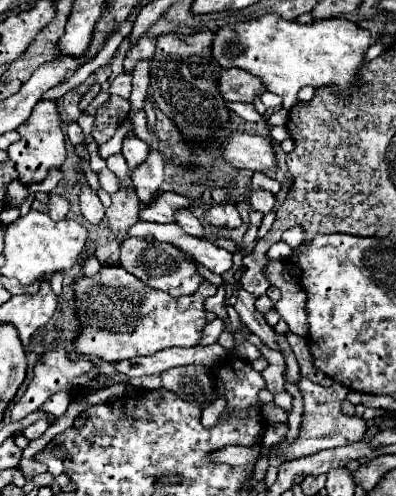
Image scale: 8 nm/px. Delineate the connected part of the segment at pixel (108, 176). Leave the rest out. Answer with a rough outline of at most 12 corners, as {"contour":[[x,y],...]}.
{"contour":[[106,167],[98,171],[100,189],[118,191],[118,179]]}

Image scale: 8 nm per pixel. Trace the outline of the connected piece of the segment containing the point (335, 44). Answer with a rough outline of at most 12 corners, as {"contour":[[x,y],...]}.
{"contour":[[276,13],[224,25],[222,69],[290,109],[304,87],[356,91],[370,33]]}

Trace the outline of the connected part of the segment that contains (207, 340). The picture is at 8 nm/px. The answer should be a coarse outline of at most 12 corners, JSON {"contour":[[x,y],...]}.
{"contour":[[222,319],[204,327],[200,345],[212,345],[224,329]]}

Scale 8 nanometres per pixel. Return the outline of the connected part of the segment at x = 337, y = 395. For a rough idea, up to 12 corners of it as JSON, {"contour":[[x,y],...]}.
{"contour":[[296,381],[304,399],[300,437],[272,447],[298,459],[356,443],[364,419],[342,415],[349,389]]}

